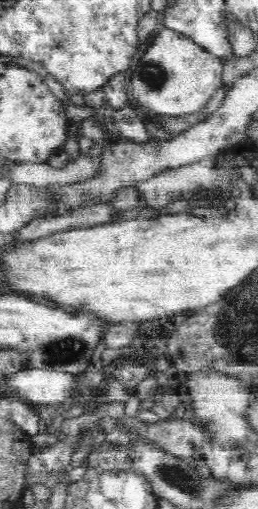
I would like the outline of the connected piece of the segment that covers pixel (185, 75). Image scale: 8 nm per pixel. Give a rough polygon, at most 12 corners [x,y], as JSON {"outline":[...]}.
{"outline":[[163,28],[128,91],[144,113],[200,112],[223,61]]}

